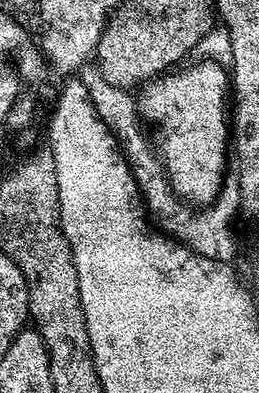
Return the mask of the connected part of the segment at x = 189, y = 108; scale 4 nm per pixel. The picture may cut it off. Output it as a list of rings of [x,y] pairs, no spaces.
[[[212,58],[200,62],[202,64],[193,64],[186,72],[173,70],[146,83],[140,89],[139,115],[146,125],[153,124],[157,131],[155,148],[161,163],[165,165],[165,175],[169,177],[173,191],[190,205],[208,206],[221,192],[226,179],[225,155],[231,152],[231,76],[224,63]]]

